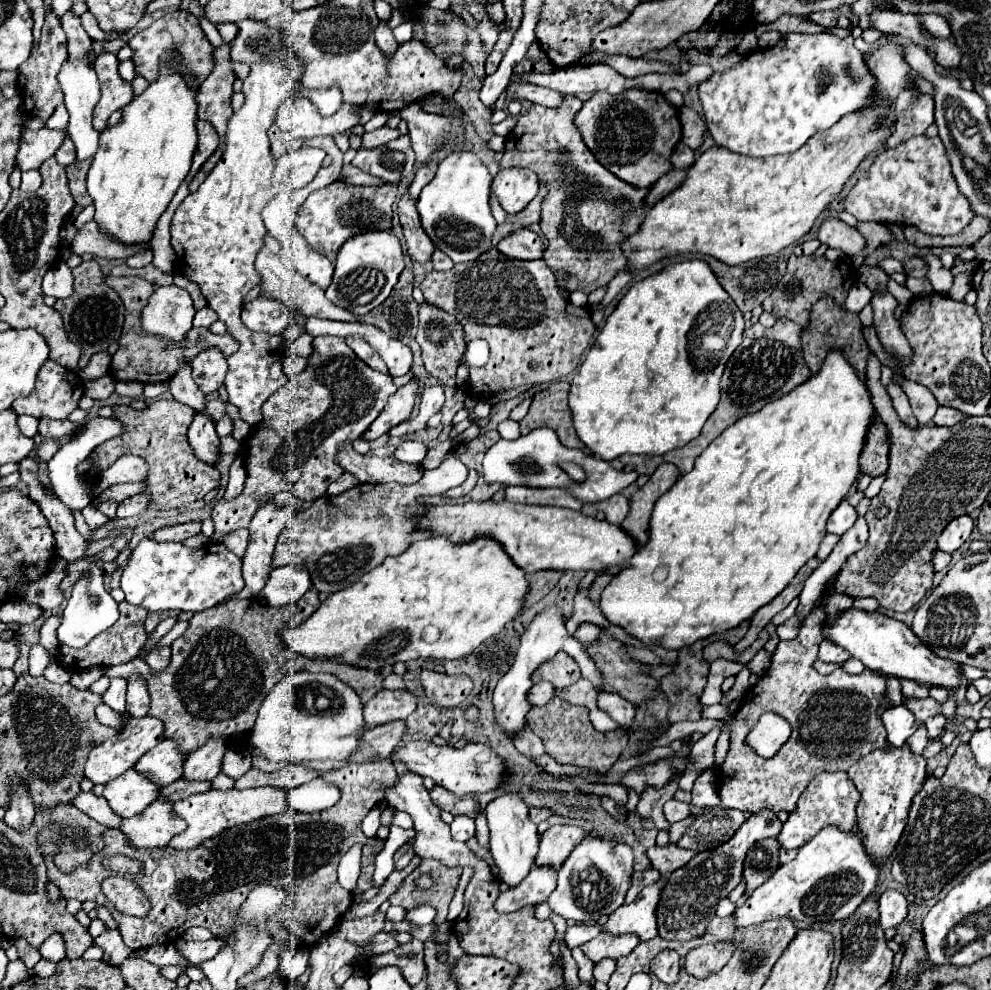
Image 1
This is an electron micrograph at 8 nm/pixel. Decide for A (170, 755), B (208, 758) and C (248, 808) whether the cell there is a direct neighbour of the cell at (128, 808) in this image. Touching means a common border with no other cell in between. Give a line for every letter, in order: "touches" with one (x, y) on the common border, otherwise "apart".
A: touches (147, 776)
B: apart
C: apart

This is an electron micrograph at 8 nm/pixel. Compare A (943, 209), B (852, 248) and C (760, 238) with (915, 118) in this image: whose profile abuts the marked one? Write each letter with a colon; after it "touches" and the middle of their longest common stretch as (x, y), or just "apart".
A: touches (904, 141)
B: apart
C: touches (895, 112)

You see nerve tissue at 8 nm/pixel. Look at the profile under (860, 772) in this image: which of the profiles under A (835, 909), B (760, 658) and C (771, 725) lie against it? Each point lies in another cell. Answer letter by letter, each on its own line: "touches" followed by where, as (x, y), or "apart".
A: touches (867, 847)
B: apart
C: apart

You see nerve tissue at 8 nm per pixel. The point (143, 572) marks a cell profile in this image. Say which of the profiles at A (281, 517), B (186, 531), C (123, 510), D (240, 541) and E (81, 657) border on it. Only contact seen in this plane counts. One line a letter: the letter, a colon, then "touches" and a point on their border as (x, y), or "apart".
A: touches (242, 576)
B: touches (164, 540)
C: apart
D: touches (230, 549)
E: touches (136, 605)

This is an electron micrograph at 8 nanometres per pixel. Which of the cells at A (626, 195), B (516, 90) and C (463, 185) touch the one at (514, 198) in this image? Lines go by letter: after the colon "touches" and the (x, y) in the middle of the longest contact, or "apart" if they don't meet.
A: touches (525, 167)
B: apart
C: touches (489, 187)

